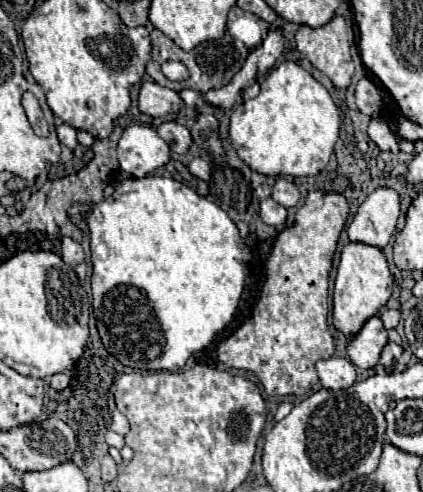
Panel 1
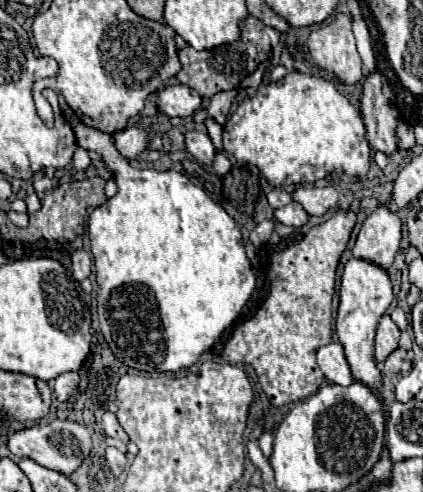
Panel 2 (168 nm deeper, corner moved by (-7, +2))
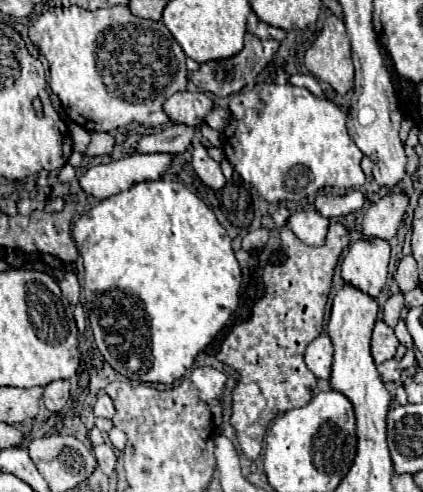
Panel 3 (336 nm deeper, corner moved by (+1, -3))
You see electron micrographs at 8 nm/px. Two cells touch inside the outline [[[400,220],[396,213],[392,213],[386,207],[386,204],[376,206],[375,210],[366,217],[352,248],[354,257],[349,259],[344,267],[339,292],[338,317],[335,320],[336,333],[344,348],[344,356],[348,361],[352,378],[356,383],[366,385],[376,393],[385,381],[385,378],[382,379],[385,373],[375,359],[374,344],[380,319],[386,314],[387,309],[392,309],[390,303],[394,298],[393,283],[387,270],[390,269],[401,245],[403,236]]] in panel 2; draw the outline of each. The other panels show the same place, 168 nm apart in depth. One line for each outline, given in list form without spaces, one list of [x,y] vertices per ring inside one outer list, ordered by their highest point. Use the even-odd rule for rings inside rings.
[[[386,204],[376,206],[360,227],[352,248],[353,258],[369,261],[381,269],[390,269],[403,237],[400,220]]]
[[[356,258],[348,260],[343,272],[339,292],[340,305],[338,317],[335,320],[336,333],[344,348],[344,356],[346,356],[354,381],[378,393],[385,381],[385,378],[382,379],[385,373],[375,359],[374,344],[380,319],[386,314],[387,309],[392,309],[390,303],[394,295],[392,294],[393,283],[390,281],[391,275],[387,273],[387,270],[369,261]]]

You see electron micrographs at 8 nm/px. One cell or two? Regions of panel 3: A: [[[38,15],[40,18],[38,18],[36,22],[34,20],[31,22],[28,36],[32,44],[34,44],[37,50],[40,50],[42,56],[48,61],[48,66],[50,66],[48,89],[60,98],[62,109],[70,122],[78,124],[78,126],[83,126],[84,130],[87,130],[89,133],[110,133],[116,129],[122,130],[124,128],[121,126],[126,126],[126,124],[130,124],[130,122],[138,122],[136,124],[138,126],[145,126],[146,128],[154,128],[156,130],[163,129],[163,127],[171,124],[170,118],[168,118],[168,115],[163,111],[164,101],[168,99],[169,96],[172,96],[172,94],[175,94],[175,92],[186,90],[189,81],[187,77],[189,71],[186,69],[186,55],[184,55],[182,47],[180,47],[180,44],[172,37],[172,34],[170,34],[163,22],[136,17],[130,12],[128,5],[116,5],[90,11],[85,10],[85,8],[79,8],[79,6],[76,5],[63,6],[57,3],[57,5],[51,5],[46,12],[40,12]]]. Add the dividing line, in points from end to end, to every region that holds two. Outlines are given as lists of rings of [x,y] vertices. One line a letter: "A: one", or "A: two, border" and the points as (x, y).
A: one

